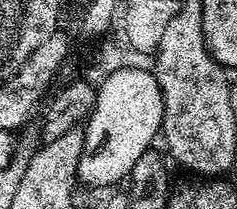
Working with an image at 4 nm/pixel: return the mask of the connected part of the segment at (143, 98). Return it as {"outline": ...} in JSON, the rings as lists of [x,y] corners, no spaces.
{"outline":[[[144,66],[126,67],[114,71],[96,88],[96,101],[84,130],[84,153],[78,162],[76,179],[88,188],[108,188],[127,181],[134,162],[142,158],[157,143],[162,126],[162,92],[156,77]]]}

